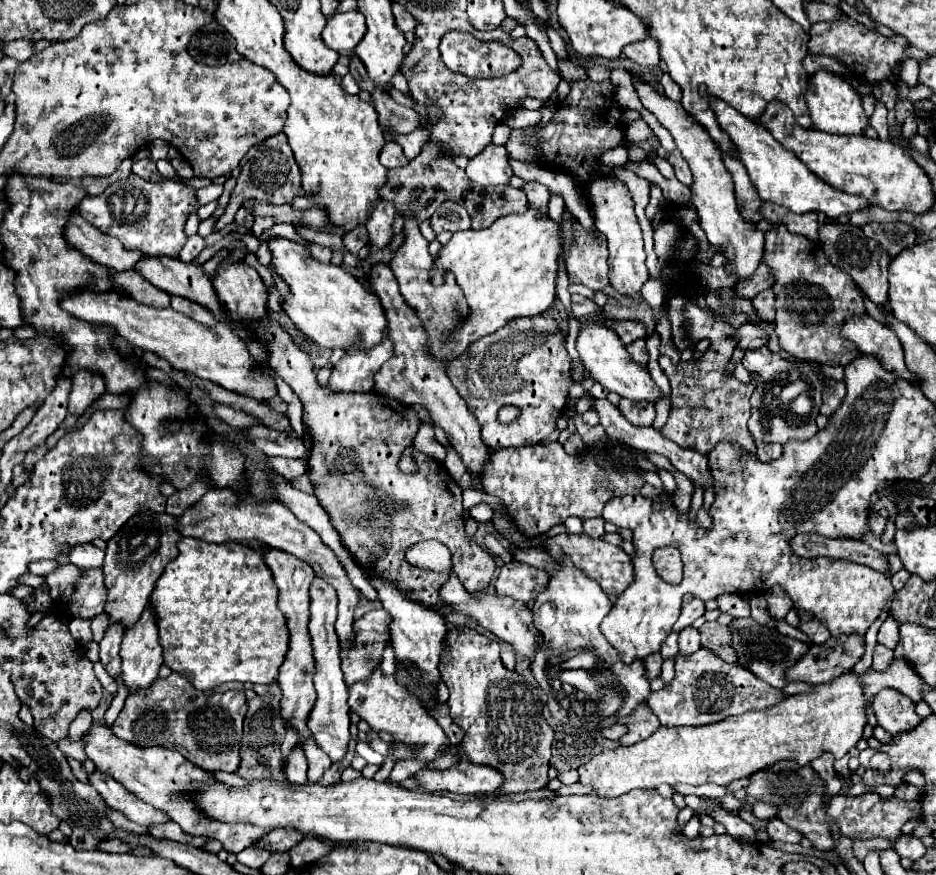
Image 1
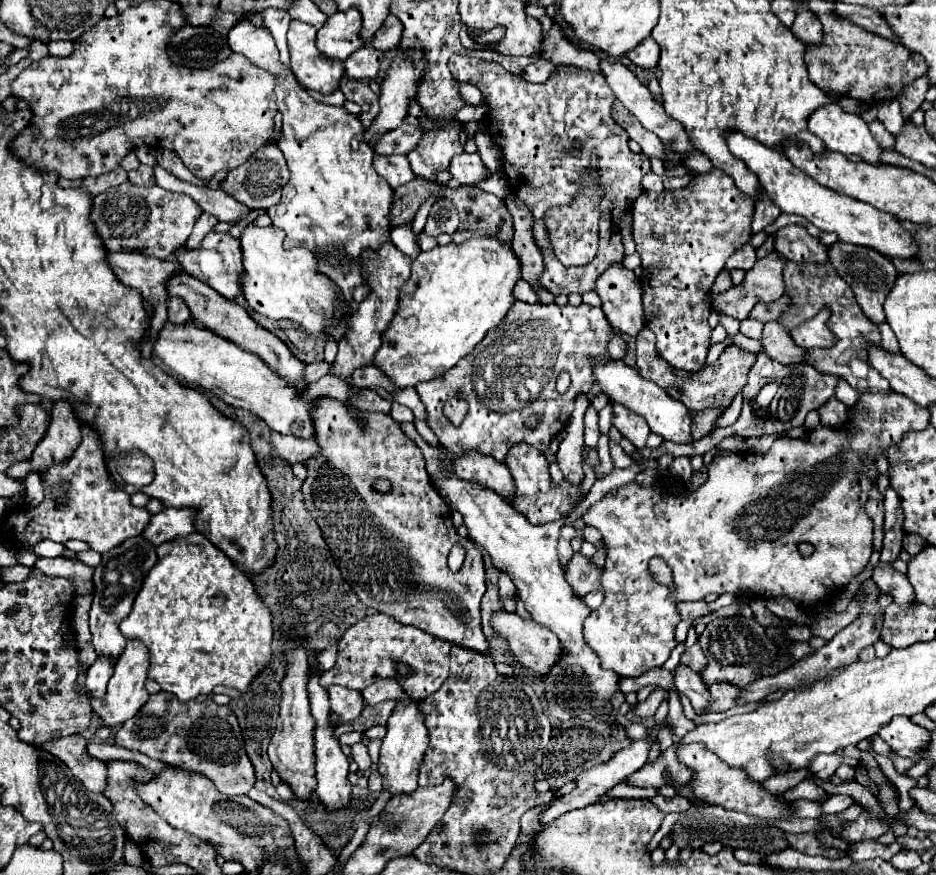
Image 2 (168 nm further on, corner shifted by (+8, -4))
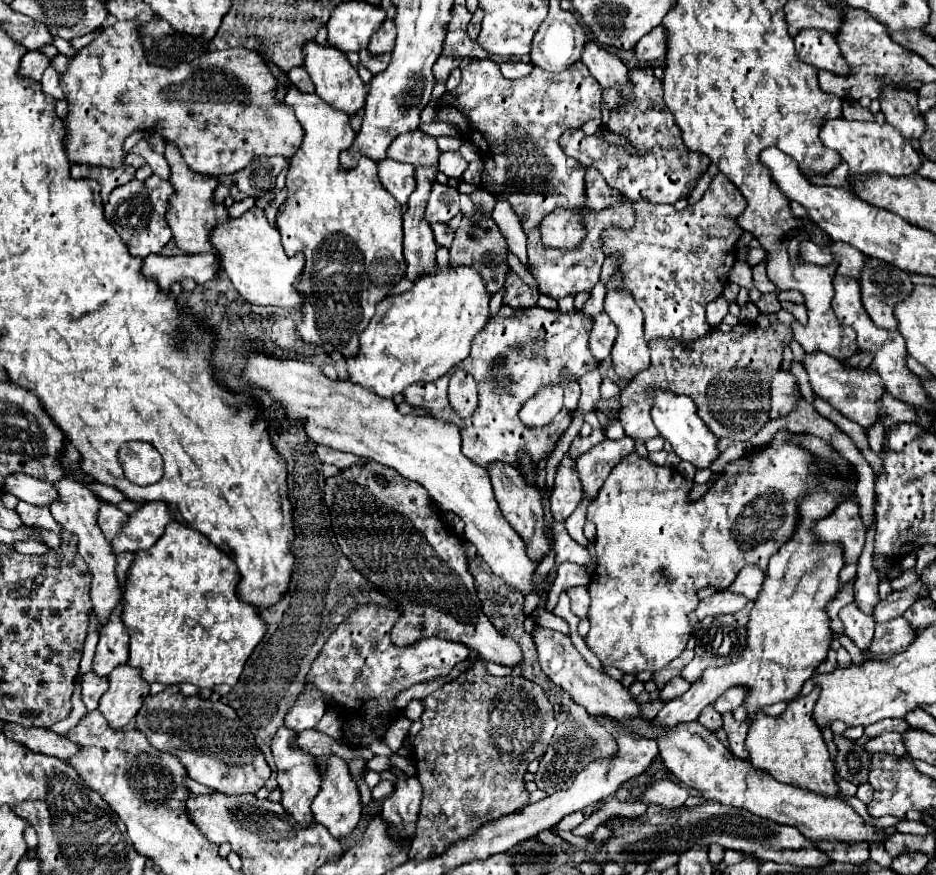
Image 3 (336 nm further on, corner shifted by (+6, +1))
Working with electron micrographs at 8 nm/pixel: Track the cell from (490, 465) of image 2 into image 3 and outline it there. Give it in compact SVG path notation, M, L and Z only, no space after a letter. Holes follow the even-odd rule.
M494 463L488 467L488 473L490 473L490 479L492 479L492 487L494 487L494 495L496 495L496 501L500 505L500 511L502 515L506 517L506 521L518 531L522 533L522 539L526 541L526 549L528 549L528 555L532 559L542 559L546 553L548 553L548 539L544 535L544 511L542 511L542 495L536 487L528 485L524 481L524 477L520 477L520 471L512 465L506 465L506 463Z

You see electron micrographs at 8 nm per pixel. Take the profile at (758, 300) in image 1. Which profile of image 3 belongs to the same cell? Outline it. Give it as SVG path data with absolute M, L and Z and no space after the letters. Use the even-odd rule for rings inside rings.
M766 293L760 301L756 301L756 307L758 307L760 311L768 311L768 313L778 313L778 311L782 309L776 293Z

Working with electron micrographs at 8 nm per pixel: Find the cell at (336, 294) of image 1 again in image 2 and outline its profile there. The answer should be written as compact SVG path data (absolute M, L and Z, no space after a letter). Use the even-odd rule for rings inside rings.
M252 222L242 232L242 294L248 302L248 306L272 320L292 320L300 326L304 326L312 334L324 332L324 326L332 322L334 308L340 302L338 290L334 290L334 284L324 278L322 274L316 274L316 262L312 258L312 252L298 244L292 250L286 250L282 246L284 232L276 226L258 228Z

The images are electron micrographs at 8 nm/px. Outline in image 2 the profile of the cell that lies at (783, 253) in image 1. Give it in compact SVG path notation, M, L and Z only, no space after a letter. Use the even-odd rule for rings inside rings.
M786 260L784 266L784 282L786 282L786 296L792 298L792 306L790 310L780 318L780 322L784 322L784 326L788 326L792 330L792 326L804 324L808 318L816 316L822 308L830 308L832 316L830 316L830 330L838 336L836 346L832 346L830 350L808 350L808 364L812 364L816 370L824 372L824 374L836 374L840 378L844 378L854 390L862 392L880 392L880 394L888 394L890 386L888 380L880 378L880 374L872 368L872 364L868 362L868 346L882 346L880 342L880 330L874 322L870 322L864 312L860 310L852 288L836 274L836 270L832 268L832 264L820 264L820 266L812 266L806 264L806 272L804 266L796 266L794 262Z

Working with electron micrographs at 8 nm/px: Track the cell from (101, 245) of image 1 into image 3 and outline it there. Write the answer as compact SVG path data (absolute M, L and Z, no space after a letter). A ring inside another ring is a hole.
M212 253L200 255L148 255L142 265L142 275L158 281L164 295L170 293L170 287L182 279L194 279L196 283L206 283L216 277L216 257Z

